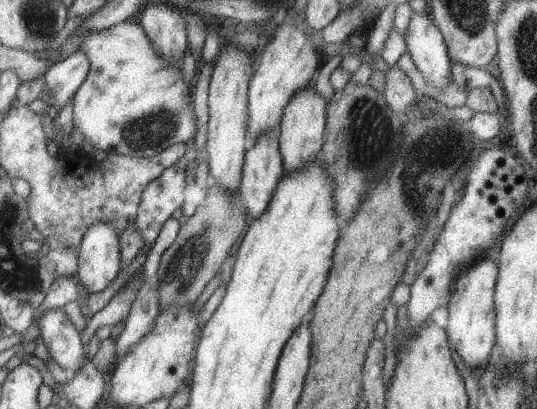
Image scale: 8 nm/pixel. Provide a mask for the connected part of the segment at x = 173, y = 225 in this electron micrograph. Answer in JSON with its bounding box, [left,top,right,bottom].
[116,217,181,363]

